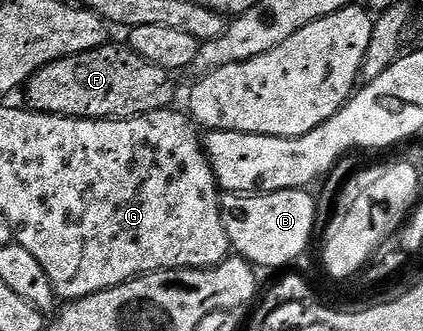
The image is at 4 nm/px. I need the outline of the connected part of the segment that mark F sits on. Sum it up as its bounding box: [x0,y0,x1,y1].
[23,44,174,118]

